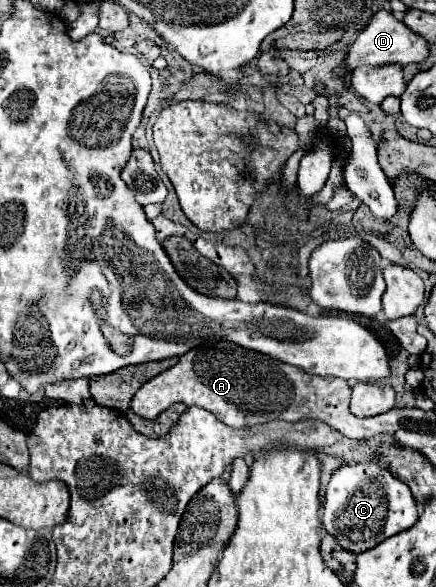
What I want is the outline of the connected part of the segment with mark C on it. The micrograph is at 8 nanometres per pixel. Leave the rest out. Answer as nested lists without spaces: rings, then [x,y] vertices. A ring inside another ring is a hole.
[[[365,463],[355,467],[341,467],[333,473],[325,489],[323,529],[337,539],[341,549],[351,553],[363,553],[377,543],[393,537],[419,519],[417,503],[403,481],[397,481],[387,469],[381,469],[377,463]]]

